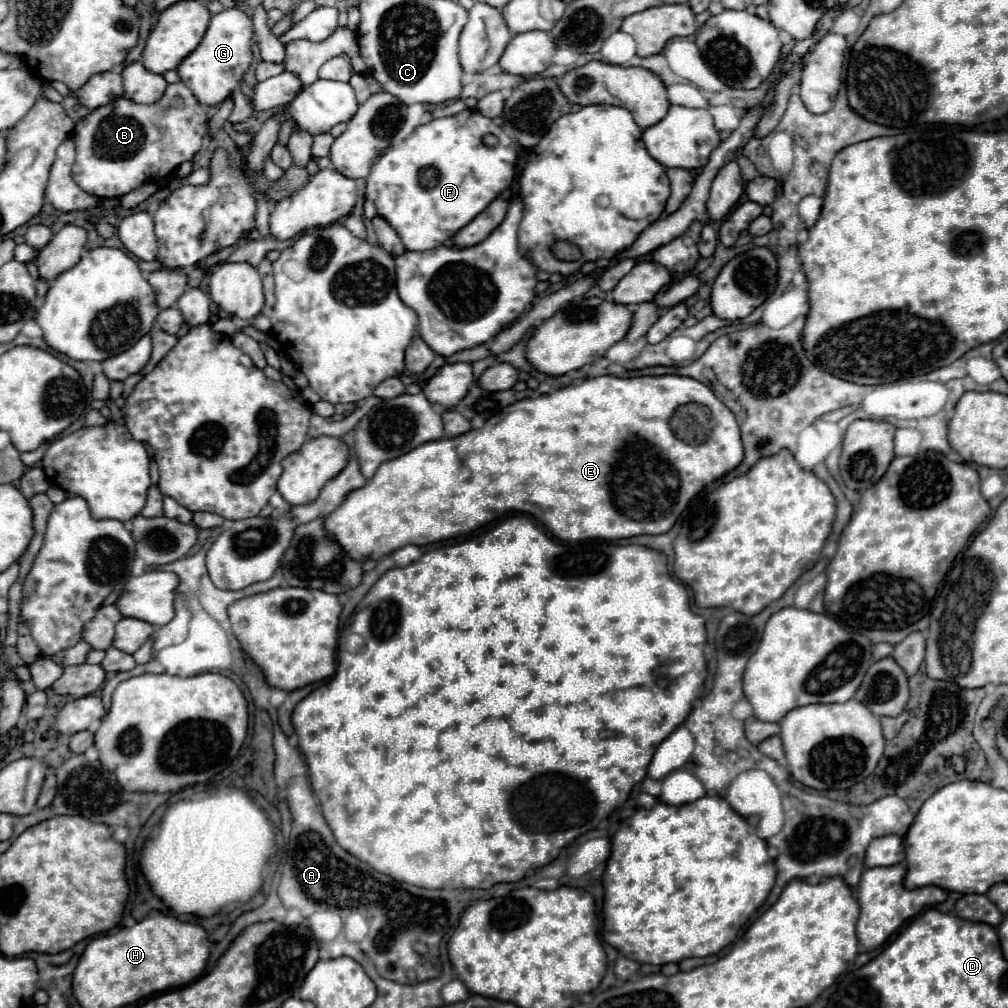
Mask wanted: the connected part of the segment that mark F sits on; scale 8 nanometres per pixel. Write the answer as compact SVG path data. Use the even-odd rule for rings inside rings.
M465 108L463 112L459 112L459 114L455 114L455 116L445 116L445 118L435 118L435 120L431 120L431 122L427 122L427 124L421 124L421 126L417 126L399 146L395 146L395 148L387 148L381 156L379 156L379 160L377 160L377 164L373 164L373 168L371 168L371 174L369 174L369 178L367 178L367 198L375 204L375 208L377 208L377 214L379 216L383 216L393 228L395 228L395 232L399 232L399 238L403 240L403 246L405 246L405 250L429 250L429 248L437 248L437 246L441 246L445 240L449 240L455 232L459 232L463 226L467 226L479 212L483 212L483 208L487 208L487 204L491 204L507 186L511 186L511 182L513 182L513 178L515 178L515 164L517 164L517 152L519 152L519 146L517 146L517 142L513 142L491 118L485 118L483 114L479 114L477 110L469 110L469 108ZM487 134L493 134L493 136L497 136L499 138L499 144L497 146L485 146L483 144L483 136L487 136Z

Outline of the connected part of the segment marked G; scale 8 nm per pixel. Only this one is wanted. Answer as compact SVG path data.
M227 8L211 16L209 28L197 46L177 68L179 78L195 94L195 98L205 106L217 106L223 100L231 98L233 90L243 82L243 74L253 62L251 52L253 42L253 20L239 8Z

